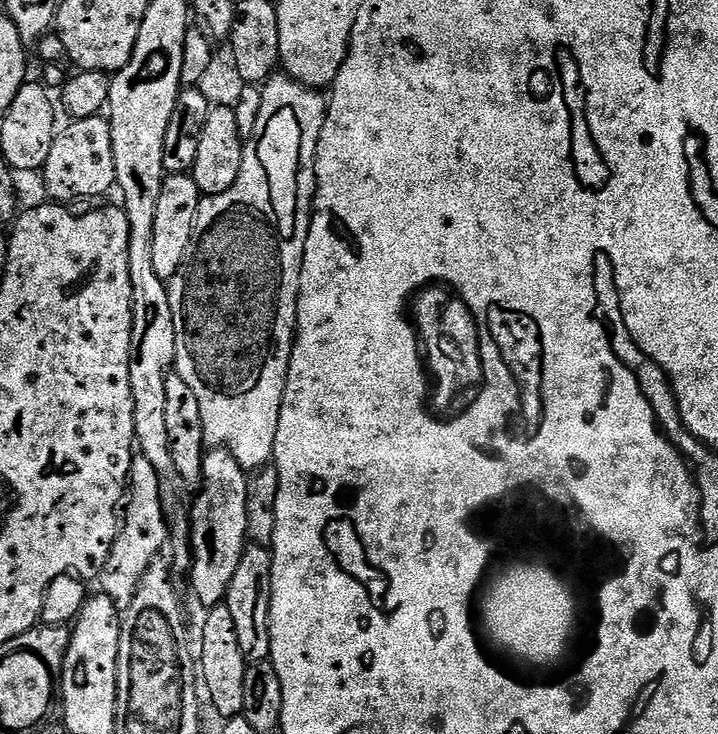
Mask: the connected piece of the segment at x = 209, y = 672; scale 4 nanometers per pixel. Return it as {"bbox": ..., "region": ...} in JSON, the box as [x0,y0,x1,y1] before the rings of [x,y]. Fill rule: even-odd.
{"bbox":[198,602,248,718],"region":[[[221,602],[207,609],[208,617],[204,620],[204,637],[198,640],[198,668],[202,673],[202,684],[208,687],[208,696],[212,704],[221,712],[221,717],[231,718],[241,715],[244,711],[244,683],[248,664],[244,659],[238,644],[238,630],[234,624],[234,617],[230,614],[227,603]]]}

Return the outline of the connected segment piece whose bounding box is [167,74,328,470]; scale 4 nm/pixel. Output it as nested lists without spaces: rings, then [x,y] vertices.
[[[287,74],[273,75],[262,88],[262,110],[258,114],[256,129],[252,137],[245,143],[242,170],[238,174],[238,182],[217,196],[204,196],[198,206],[194,243],[190,248],[190,259],[167,285],[170,306],[174,314],[174,330],[176,331],[175,375],[184,379],[194,401],[204,431],[205,445],[226,448],[234,454],[237,462],[245,470],[259,470],[272,460],[274,438],[278,434],[278,418],[282,410],[284,387],[288,381],[288,363],[292,353],[292,341],[296,335],[296,303],[300,293],[300,271],[304,261],[304,243],[308,237],[308,226],[312,219],[312,202],[316,194],[316,147],[322,134],[324,119],[328,116],[328,100],[323,91],[307,88],[298,84]]]

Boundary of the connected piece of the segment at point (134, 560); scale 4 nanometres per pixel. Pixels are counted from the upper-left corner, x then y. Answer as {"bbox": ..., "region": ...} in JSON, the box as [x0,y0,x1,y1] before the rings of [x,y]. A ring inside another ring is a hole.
{"bbox":[98,455,166,606],"region":[[[137,455],[132,461],[132,475],[128,477],[128,487],[126,489],[126,507],[122,512],[122,523],[116,533],[116,541],[110,550],[110,558],[106,558],[106,566],[100,571],[98,577],[99,591],[108,596],[117,606],[132,604],[136,598],[136,592],[140,588],[142,578],[154,566],[156,555],[160,552],[160,543],[166,540],[166,521],[164,518],[164,507],[160,501],[160,479],[158,470],[146,462],[146,458]]]}

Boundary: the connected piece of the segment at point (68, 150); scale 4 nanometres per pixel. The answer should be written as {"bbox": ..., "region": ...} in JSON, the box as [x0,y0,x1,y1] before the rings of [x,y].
{"bbox":[42,115,116,206],"region":[[[103,115],[72,120],[69,128],[57,135],[50,150],[50,158],[42,169],[44,188],[53,201],[65,206],[71,200],[92,200],[104,196],[116,188],[116,166],[114,164],[114,142],[111,123]]]}

